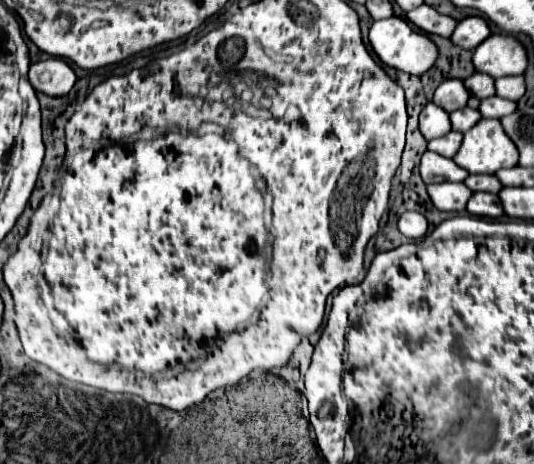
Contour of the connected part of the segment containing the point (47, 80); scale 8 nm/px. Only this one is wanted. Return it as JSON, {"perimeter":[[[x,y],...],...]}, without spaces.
{"perimeter":[[[48,58],[32,64],[28,78],[34,90],[48,96],[66,96],[76,82],[74,70],[62,58]]]}

